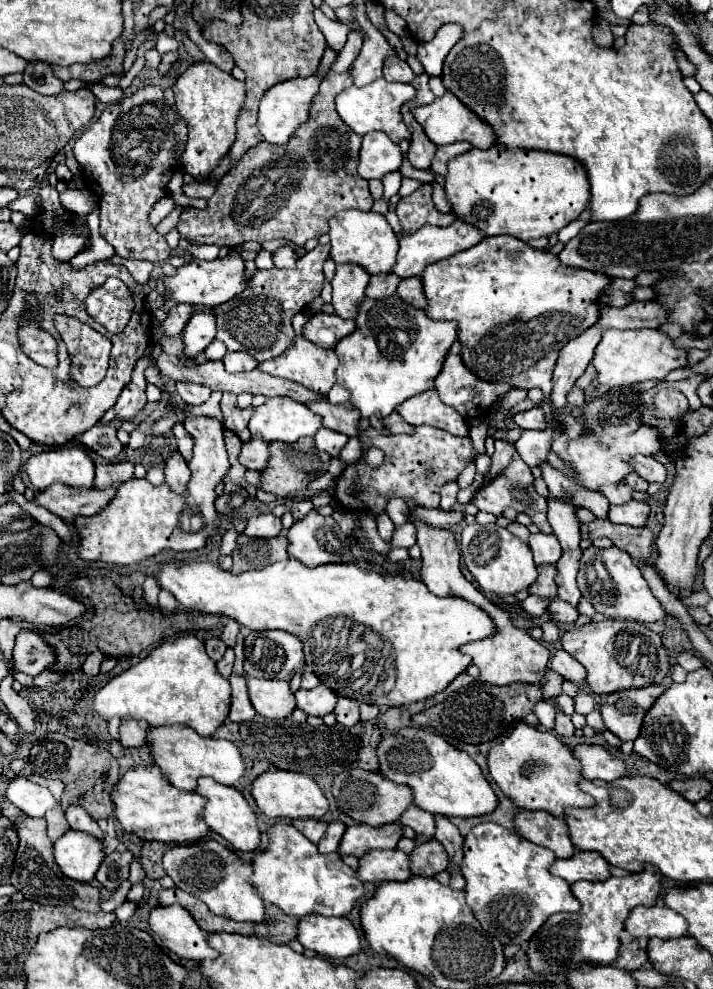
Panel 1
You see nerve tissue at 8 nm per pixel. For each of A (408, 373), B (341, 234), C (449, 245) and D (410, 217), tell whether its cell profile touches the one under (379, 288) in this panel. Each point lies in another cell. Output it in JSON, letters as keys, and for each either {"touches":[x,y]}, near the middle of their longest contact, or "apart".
{"A":{"touches":[381,298]},"B":{"touches":[381,273]},"C":{"touches":[397,275]},"D":"apart"}

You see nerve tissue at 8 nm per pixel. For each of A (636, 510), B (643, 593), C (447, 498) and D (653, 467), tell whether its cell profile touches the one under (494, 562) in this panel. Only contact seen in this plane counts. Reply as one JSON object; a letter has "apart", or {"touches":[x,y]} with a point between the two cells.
{"A":"apart","B":"apart","C":"apart","D":"apart"}

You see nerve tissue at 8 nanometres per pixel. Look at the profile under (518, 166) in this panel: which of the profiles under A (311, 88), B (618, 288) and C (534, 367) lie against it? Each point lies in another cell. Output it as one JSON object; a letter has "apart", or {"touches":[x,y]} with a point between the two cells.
{"A":"apart","B":"apart","C":{"touches":[508,235]}}

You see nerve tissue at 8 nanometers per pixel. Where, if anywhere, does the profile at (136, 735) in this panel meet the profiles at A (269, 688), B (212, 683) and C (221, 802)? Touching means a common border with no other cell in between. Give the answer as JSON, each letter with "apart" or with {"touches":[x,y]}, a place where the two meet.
{"A":"apart","B":{"touches":[137,719]},"C":"apart"}

